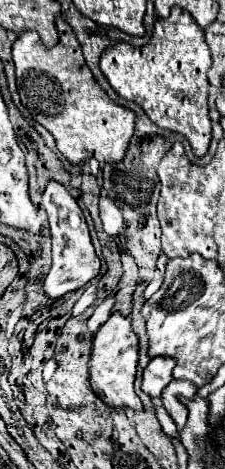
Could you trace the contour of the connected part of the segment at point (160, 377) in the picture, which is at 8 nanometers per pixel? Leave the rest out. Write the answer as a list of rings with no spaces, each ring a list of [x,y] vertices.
[[[154,357],[144,369],[142,375],[142,391],[150,397],[160,397],[162,389],[172,381],[172,369],[176,361],[168,357]]]

